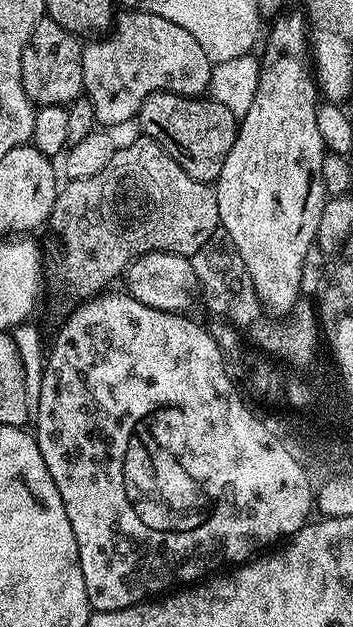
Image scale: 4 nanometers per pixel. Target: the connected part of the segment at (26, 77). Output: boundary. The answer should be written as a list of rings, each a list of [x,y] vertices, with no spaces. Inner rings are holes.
[[[44,18],[38,23],[22,59],[22,81],[28,98],[35,105],[69,106],[83,95],[82,49],[79,37],[61,28],[55,20]]]

